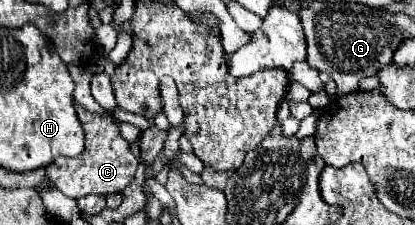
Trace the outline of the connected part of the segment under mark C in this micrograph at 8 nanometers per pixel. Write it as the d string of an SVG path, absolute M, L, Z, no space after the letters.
M75 103L77 117L85 131L85 151L75 157L57 157L47 167L47 177L55 181L55 187L65 193L67 197L85 197L85 195L101 195L101 193L121 193L133 179L133 173L137 169L137 159L129 151L129 143L119 135L117 125L113 125L109 119L103 119L95 113L89 113L79 103Z

